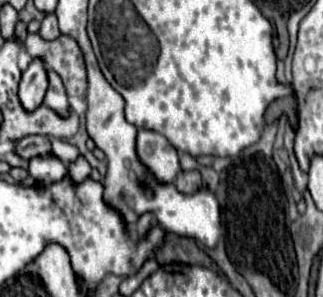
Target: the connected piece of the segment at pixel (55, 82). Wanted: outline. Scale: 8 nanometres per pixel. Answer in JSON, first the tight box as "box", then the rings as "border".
{"box":[43,70,69,116],"border":[[[47,70],[47,76],[49,76],[49,88],[47,88],[47,94],[45,94],[45,100],[43,104],[53,108],[55,112],[67,116],[69,112],[69,102],[67,102],[67,94],[65,94],[65,88],[63,88],[63,82],[59,80],[59,76],[51,70]]]}

